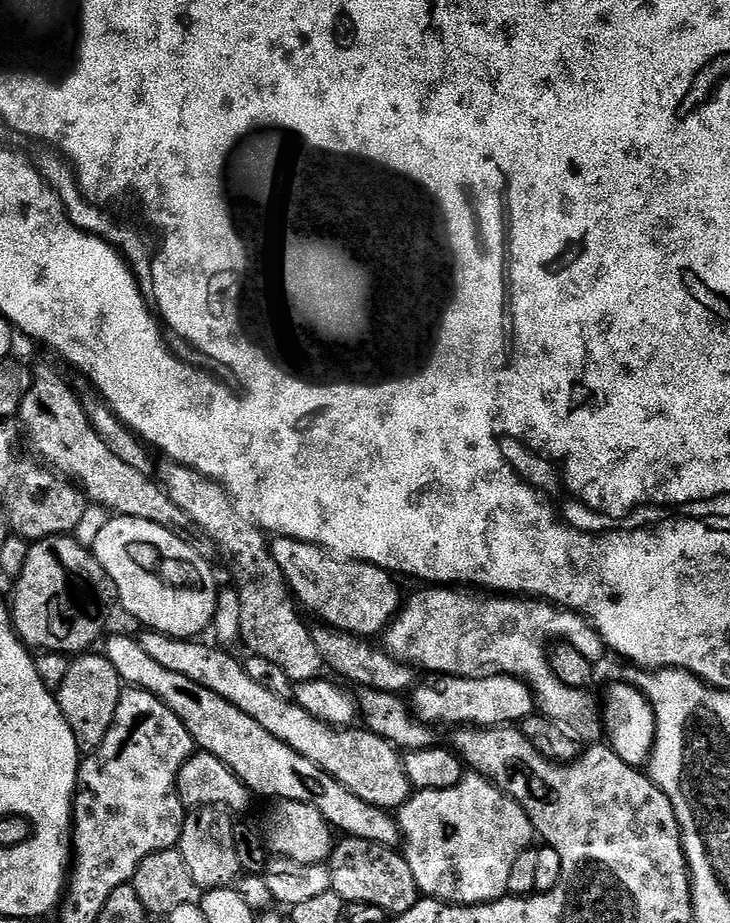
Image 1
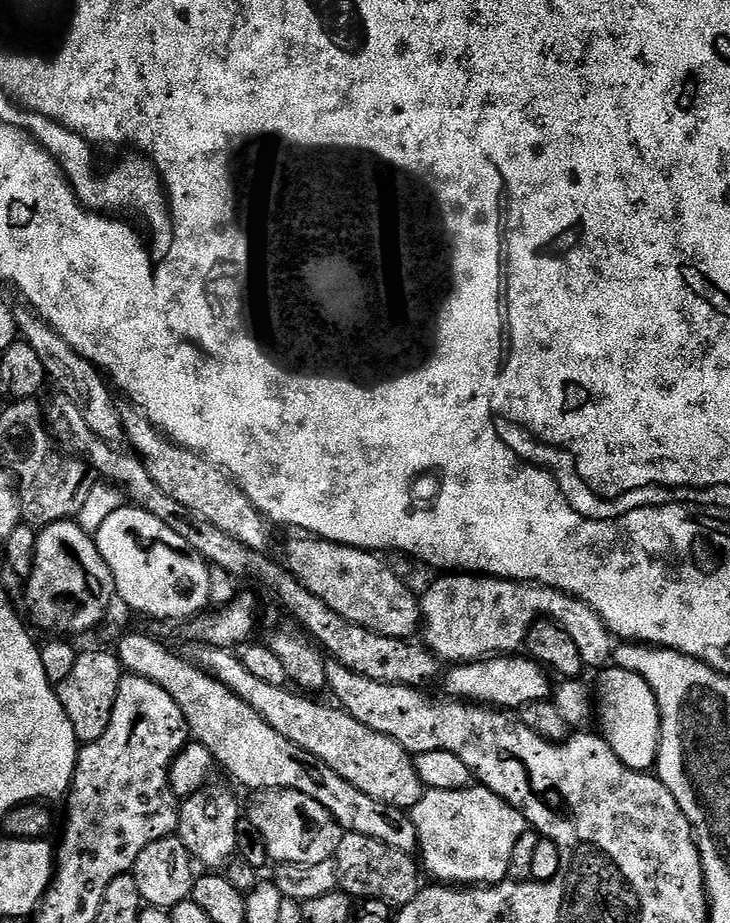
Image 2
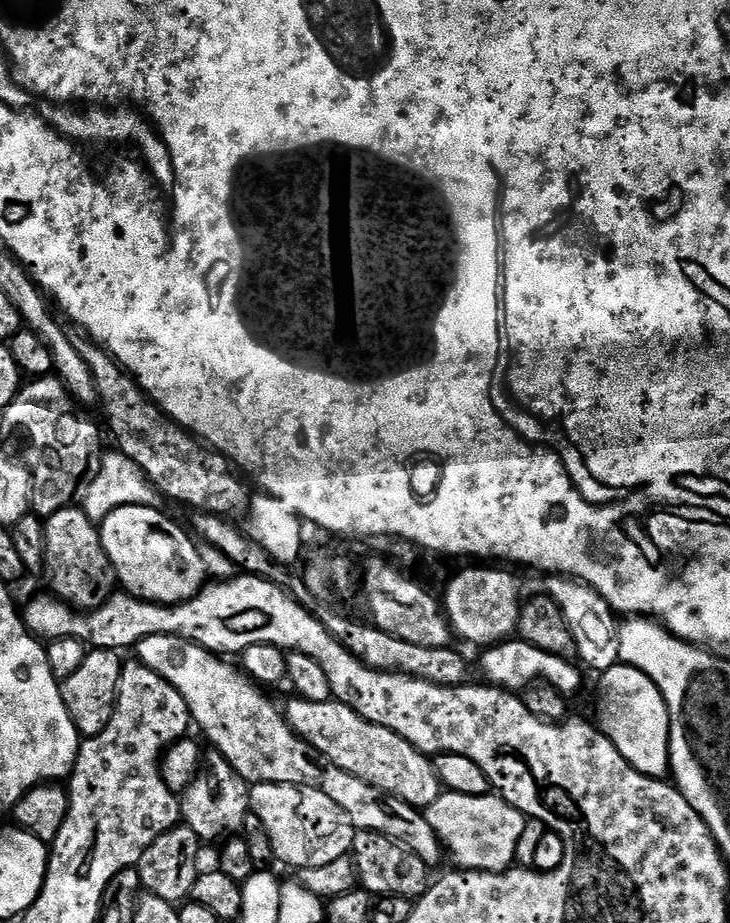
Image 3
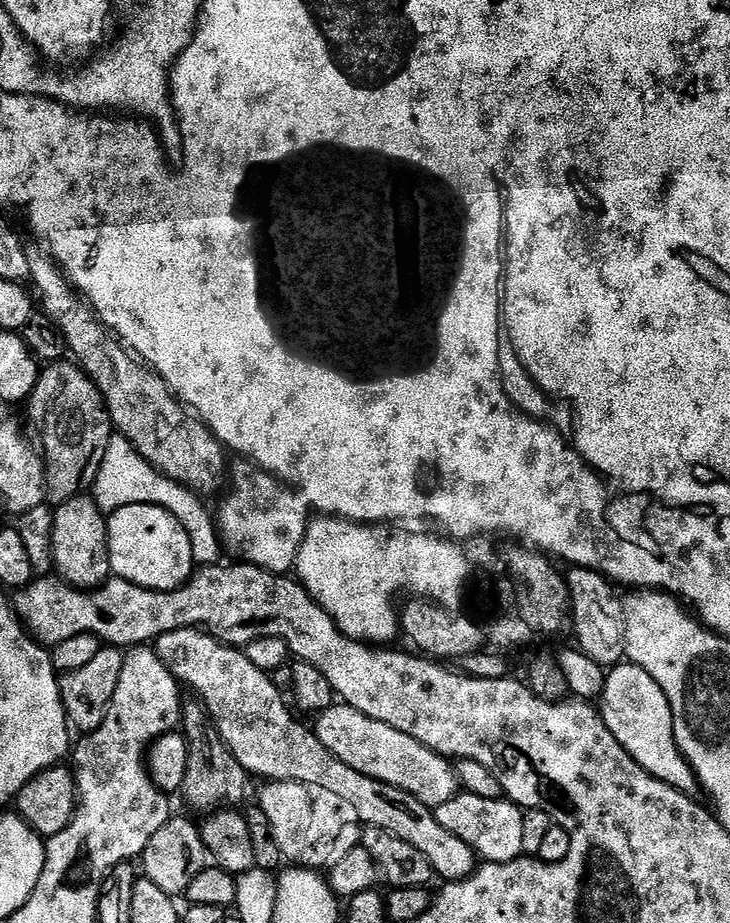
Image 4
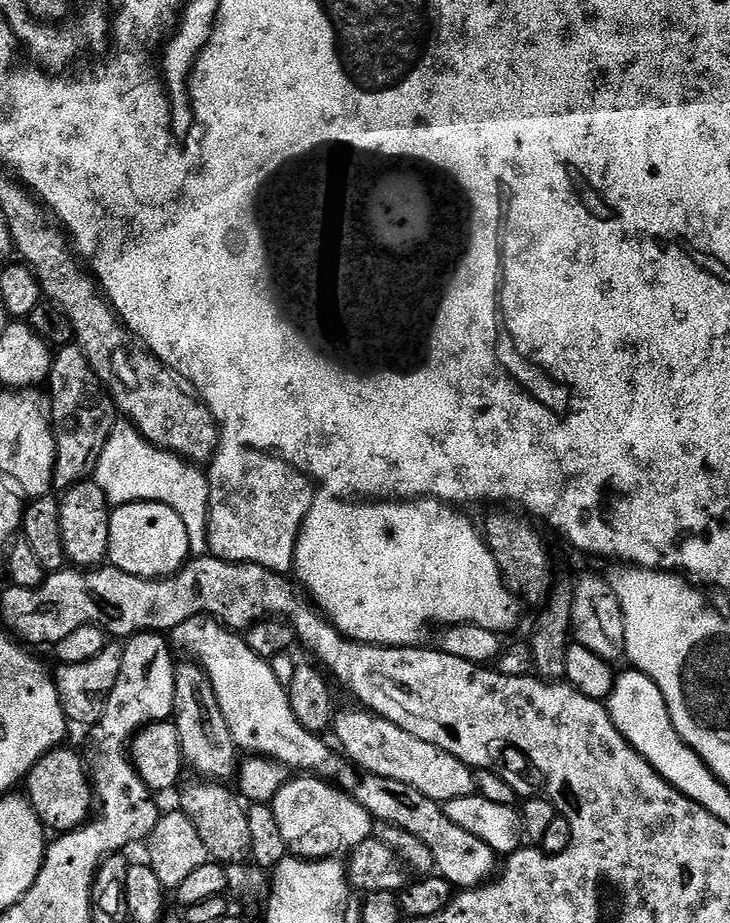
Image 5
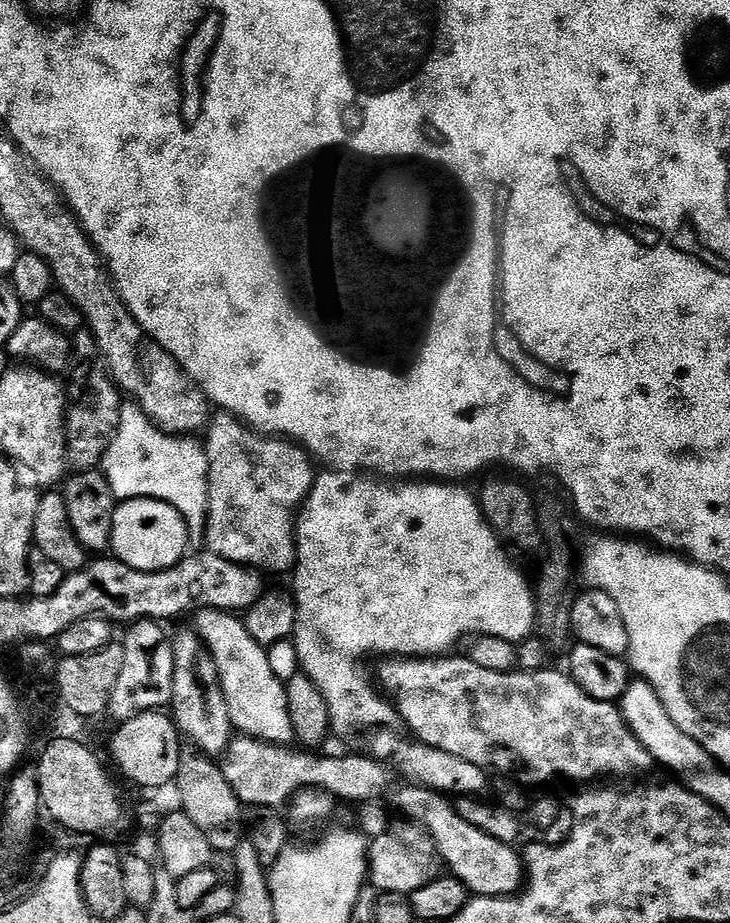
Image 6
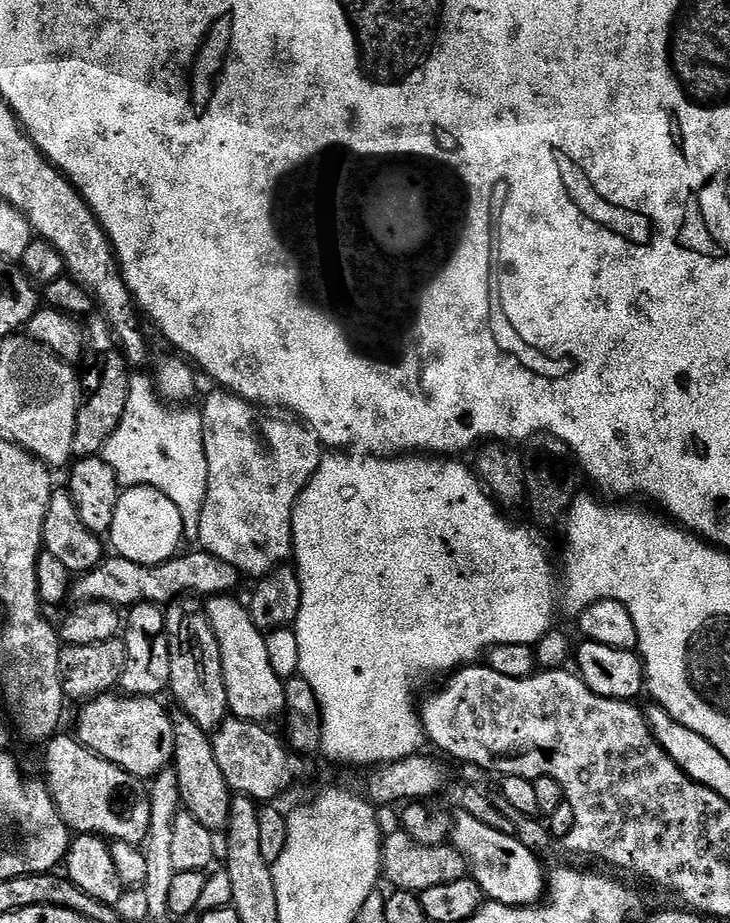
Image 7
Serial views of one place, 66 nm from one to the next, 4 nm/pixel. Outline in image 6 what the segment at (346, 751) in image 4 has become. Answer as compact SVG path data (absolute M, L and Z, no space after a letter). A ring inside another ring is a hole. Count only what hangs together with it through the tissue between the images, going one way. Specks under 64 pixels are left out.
M379 729L375 731L370 742L369 753L378 760L390 763L398 772L406 776L405 779L417 783L420 787L434 789L447 796L462 798L483 797L487 788L489 791L489 773L464 758L455 757L446 751L428 747L420 741L398 736L393 729Z

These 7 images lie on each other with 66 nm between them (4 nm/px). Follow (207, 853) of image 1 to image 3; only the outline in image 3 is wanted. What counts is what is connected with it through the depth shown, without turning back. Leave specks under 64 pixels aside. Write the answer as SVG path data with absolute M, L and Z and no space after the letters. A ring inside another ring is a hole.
M208 750L203 753L200 768L190 786L179 797L180 819L194 832L201 842L223 841L244 827L244 820L250 815L248 781L226 762L221 752Z

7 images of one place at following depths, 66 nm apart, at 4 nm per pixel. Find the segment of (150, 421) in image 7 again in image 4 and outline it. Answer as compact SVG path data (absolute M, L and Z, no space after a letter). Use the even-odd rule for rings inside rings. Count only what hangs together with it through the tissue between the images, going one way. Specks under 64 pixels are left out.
M113 434L106 446L106 458L102 458L102 466L98 470L96 479L90 485L90 495L105 514L111 514L126 506L149 504L166 510L186 530L186 538L190 538L192 562L196 566L221 563L222 541L217 529L213 513L203 504L201 497L182 486L176 480L164 476L153 464L146 462L138 450L125 436Z

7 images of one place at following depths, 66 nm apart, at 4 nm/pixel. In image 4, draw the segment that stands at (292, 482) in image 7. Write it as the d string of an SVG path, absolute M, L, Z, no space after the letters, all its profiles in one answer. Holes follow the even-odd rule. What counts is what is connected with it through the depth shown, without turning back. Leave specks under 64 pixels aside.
M236 462L240 464L231 465L230 479L226 484L226 491L223 493L224 501L220 509L215 509L214 519L220 538L225 549L233 552L233 557L241 561L256 564L265 568L268 572L277 574L288 574L295 569L296 556L304 541L304 531L310 523L310 508L307 503L289 485L271 476L264 469L256 467L251 462Z

